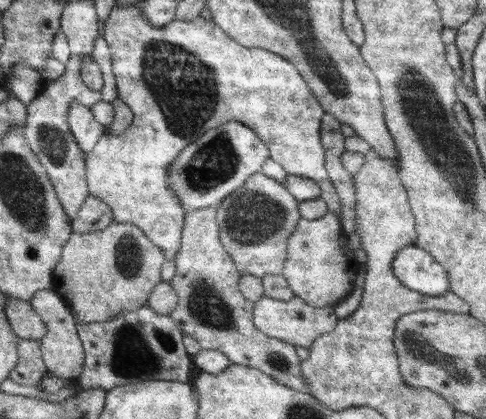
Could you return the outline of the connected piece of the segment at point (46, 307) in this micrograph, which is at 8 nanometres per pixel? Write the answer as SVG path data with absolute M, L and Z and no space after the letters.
M42 289L29 300L46 327L46 334L38 340L47 372L63 379L78 378L85 361L85 350L75 327L75 317L65 300L52 289Z

